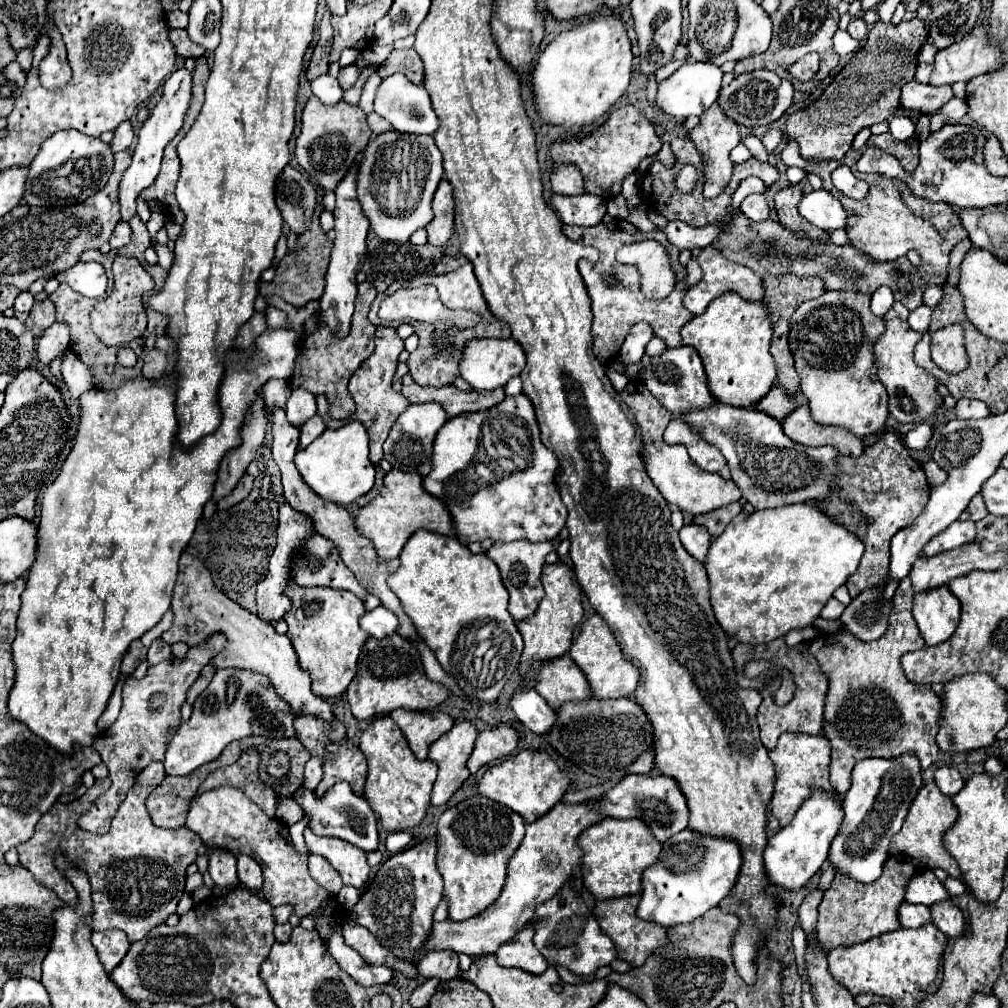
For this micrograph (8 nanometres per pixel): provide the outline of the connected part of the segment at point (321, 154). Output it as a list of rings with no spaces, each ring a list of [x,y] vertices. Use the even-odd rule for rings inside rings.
[[[311,96],[303,108],[301,134],[295,142],[295,158],[299,166],[319,182],[319,186],[325,190],[335,190],[349,168],[355,164],[369,138],[371,130],[367,126],[365,112],[359,106],[349,106],[343,100],[335,106],[325,106],[315,96]]]

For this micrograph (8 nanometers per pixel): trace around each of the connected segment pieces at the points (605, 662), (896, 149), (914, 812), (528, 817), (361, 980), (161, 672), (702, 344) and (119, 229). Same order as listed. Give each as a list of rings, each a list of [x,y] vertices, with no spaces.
[[[593,614],[591,618],[587,618],[581,626],[581,634],[577,636],[577,640],[573,642],[569,656],[575,660],[575,664],[583,670],[591,694],[593,698],[623,698],[623,696],[631,696],[637,682],[639,682],[639,670],[629,664],[623,654],[619,644],[615,642],[609,626],[603,622],[603,618],[599,614]]]
[[[881,134],[881,136],[871,136],[865,148],[869,146],[879,146],[883,152],[895,156],[906,172],[913,172],[919,164],[919,140],[917,138],[901,142],[901,140],[891,138],[891,134]]]
[[[935,782],[925,784],[917,792],[917,796],[913,798],[909,814],[907,814],[907,818],[903,822],[903,828],[891,840],[889,856],[895,856],[895,858],[905,860],[905,862],[913,862],[913,866],[919,868],[919,870],[943,868],[949,876],[959,878],[961,876],[959,866],[953,862],[953,858],[947,854],[947,850],[943,850],[943,834],[945,834],[945,830],[949,826],[953,826],[957,816],[959,816],[959,812],[955,808],[955,804],[951,802],[951,798],[941,794]]]
[[[523,750],[517,756],[485,772],[485,776],[479,782],[479,794],[509,806],[513,812],[523,816],[523,820],[529,824],[541,818],[545,812],[549,812],[563,798],[567,786],[569,786],[567,776],[557,768],[557,764],[547,754],[535,750]]]
[[[333,932],[329,942],[327,942],[327,948],[329,948],[329,954],[337,960],[337,964],[359,984],[359,986],[375,986],[375,984],[387,984],[391,978],[393,978],[393,970],[387,968],[387,966],[371,966],[367,964],[351,946],[347,946],[341,938],[339,938],[339,932]]]
[[[211,636],[203,646],[193,646],[187,652],[187,658],[169,658],[167,662],[161,662],[157,666],[149,666],[147,674],[143,678],[133,678],[127,676],[123,684],[123,706],[119,718],[109,726],[105,732],[97,736],[93,742],[93,748],[101,754],[103,764],[109,768],[109,778],[111,778],[111,788],[103,792],[91,808],[79,816],[79,828],[93,832],[93,834],[107,834],[111,826],[111,818],[115,816],[119,804],[125,800],[127,792],[131,790],[135,778],[131,776],[131,768],[137,772],[145,768],[147,764],[155,760],[165,758],[167,742],[171,730],[179,728],[181,716],[179,710],[185,702],[185,694],[189,686],[197,680],[201,668],[227,644],[225,636]]]
[[[735,292],[715,298],[701,316],[689,320],[681,330],[683,344],[693,346],[703,360],[711,394],[715,394],[717,402],[737,408],[755,406],[773,386],[777,370],[769,354],[771,336],[767,306],[763,302],[747,302]]]
[[[121,220],[121,222],[115,226],[115,232],[111,234],[109,244],[111,244],[111,248],[123,248],[123,246],[129,244],[129,240],[131,240],[131,228],[129,228],[129,222]]]

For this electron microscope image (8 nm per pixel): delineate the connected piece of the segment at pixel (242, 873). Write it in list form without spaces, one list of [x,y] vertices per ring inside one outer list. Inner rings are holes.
[[[247,854],[237,856],[237,876],[239,876],[239,882],[249,890],[261,890],[263,886],[263,870]]]

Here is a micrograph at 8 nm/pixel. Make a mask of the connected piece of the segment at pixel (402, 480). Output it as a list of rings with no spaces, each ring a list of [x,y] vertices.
[[[395,468],[385,474],[383,490],[379,492],[379,496],[375,496],[375,500],[371,500],[367,506],[359,508],[359,512],[355,514],[355,528],[359,530],[359,534],[373,542],[379,558],[383,560],[397,558],[409,536],[419,528],[437,534],[455,534],[449,512],[445,510],[441,500],[423,490],[421,476],[415,472],[399,472]]]

